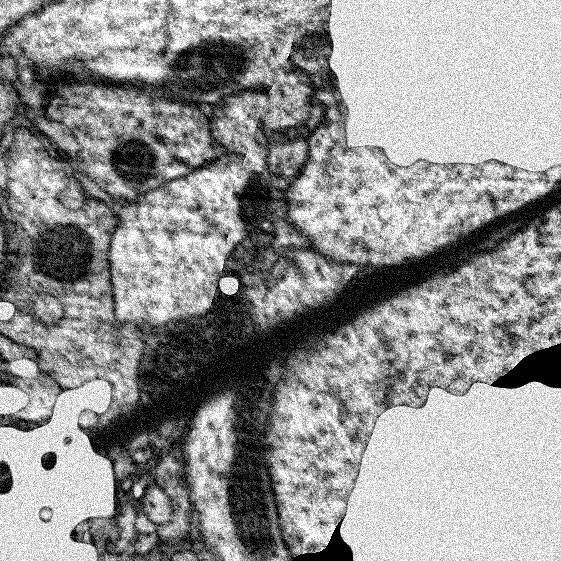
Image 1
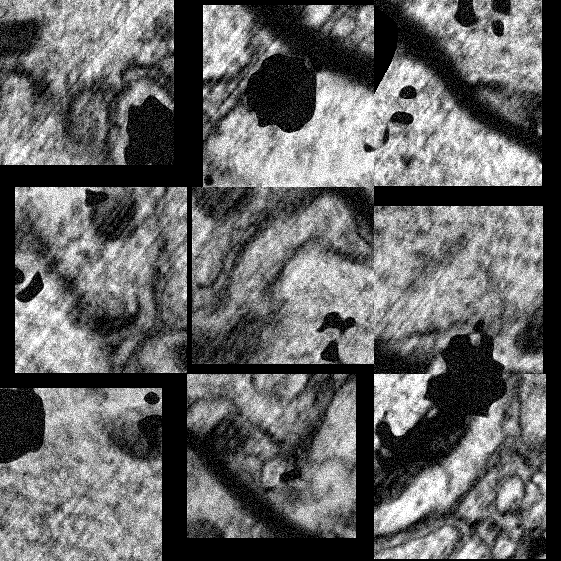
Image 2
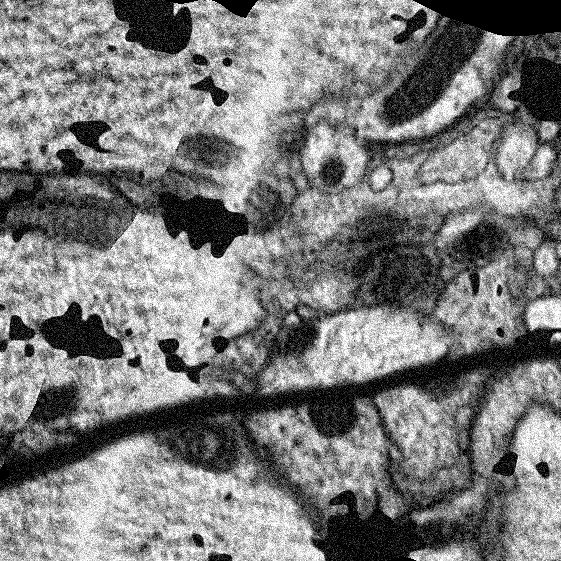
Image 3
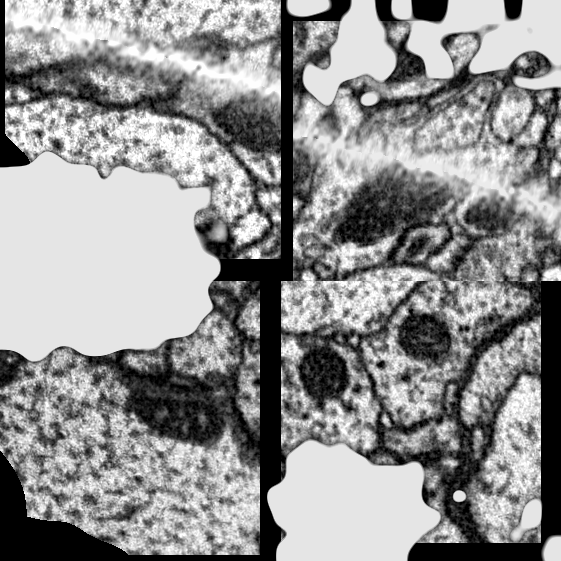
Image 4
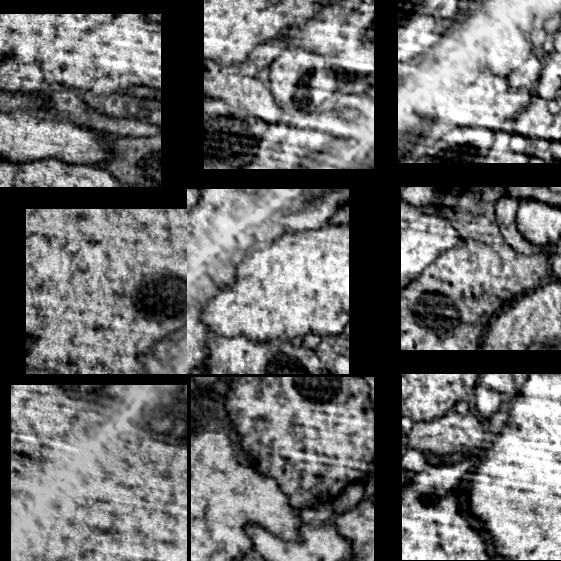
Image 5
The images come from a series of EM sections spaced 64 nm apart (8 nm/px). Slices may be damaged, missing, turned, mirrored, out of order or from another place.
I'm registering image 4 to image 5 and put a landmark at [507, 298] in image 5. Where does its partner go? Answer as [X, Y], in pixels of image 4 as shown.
[494, 323]

